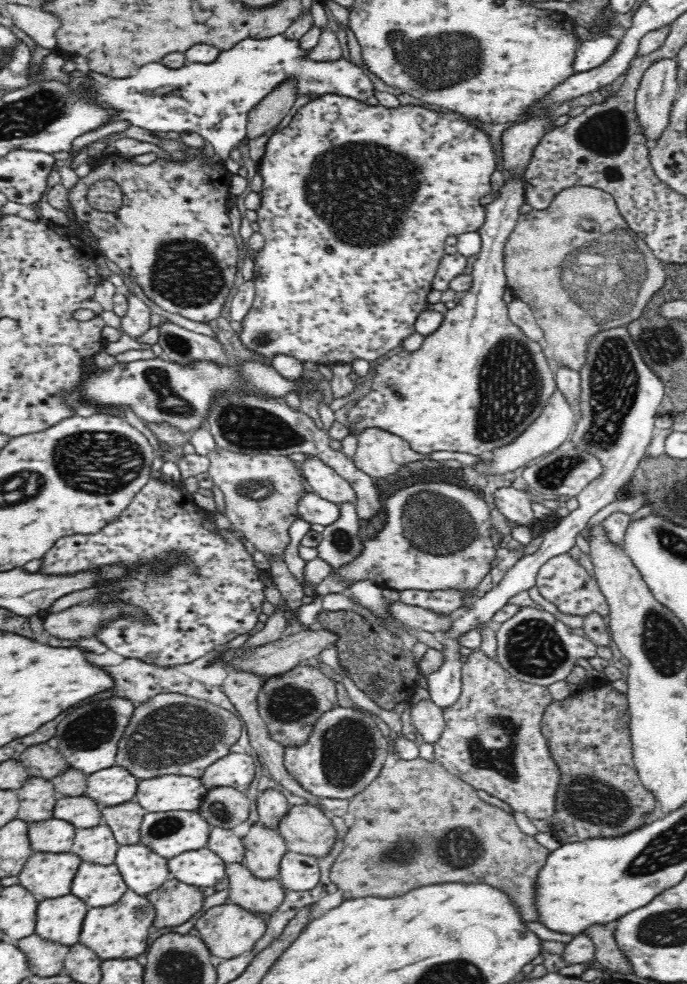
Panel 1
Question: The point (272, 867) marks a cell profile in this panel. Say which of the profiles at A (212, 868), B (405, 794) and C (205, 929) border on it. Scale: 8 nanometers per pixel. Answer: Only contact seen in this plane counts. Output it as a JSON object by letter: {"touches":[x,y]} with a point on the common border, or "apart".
{"A":"apart","B":"apart","C":"apart"}

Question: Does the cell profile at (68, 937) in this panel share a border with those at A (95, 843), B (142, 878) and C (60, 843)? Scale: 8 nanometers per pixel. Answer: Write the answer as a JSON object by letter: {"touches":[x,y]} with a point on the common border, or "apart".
{"A":"apart","B":"apart","C":"apart"}

